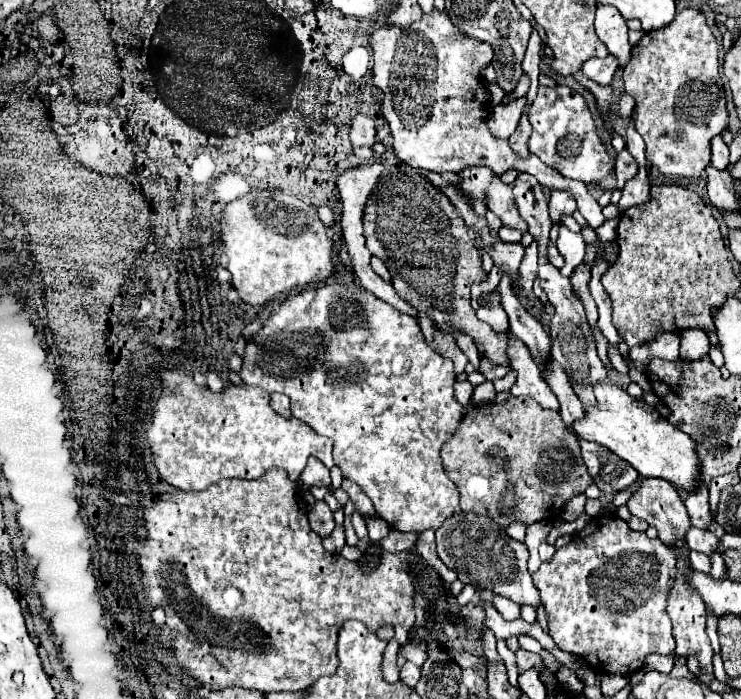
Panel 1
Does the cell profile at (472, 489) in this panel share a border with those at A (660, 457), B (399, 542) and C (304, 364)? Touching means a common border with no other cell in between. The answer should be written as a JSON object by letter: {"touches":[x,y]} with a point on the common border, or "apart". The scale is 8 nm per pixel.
{"A":{"touches":[573,433]},"B":"apart","C":{"touches":[444,466]}}

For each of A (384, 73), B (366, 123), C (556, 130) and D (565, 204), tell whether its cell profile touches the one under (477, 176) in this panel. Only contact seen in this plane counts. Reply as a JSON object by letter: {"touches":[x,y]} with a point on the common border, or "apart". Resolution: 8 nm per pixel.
{"A":{"touches":[479,166]},"B":"apart","C":"apart","D":"apart"}

